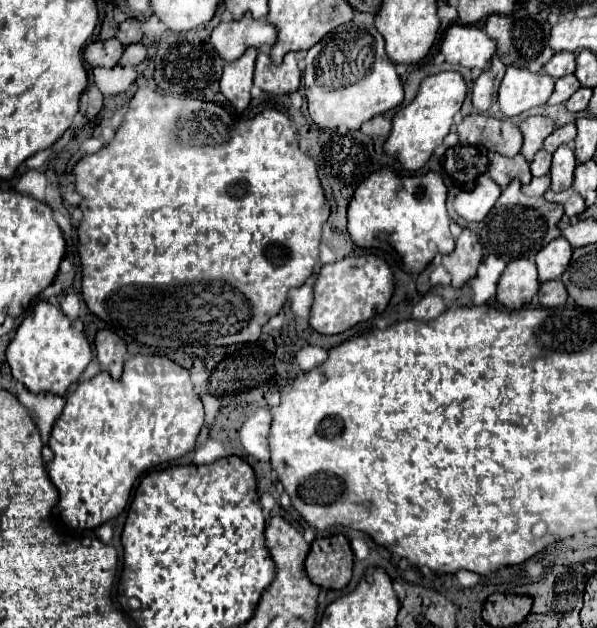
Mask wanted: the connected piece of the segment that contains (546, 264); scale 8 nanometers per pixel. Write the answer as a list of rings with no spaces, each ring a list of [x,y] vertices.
[[[559,237],[559,239],[551,241],[547,247],[543,247],[537,253],[539,281],[559,279],[571,261],[571,251],[573,251],[573,247],[565,237]]]

